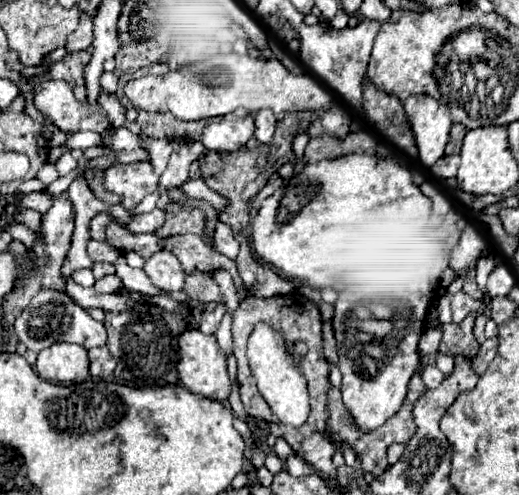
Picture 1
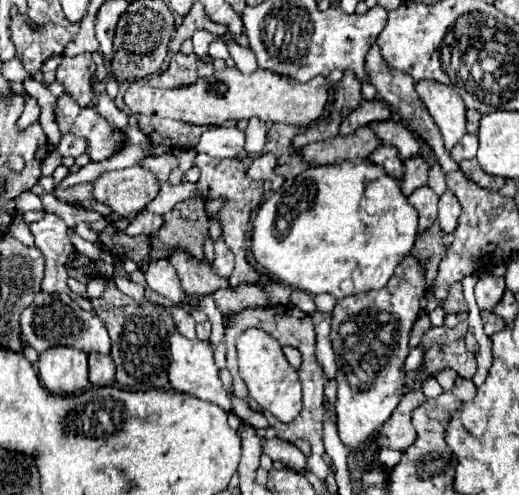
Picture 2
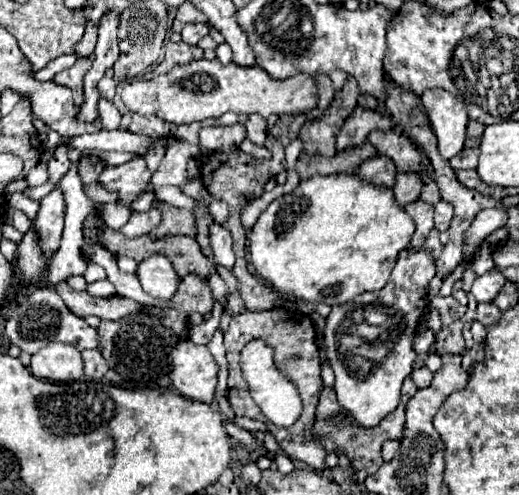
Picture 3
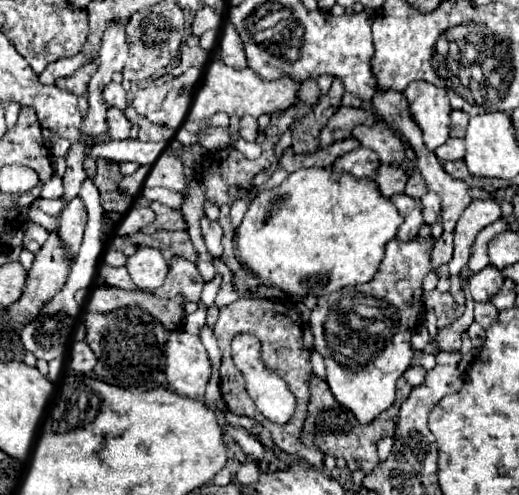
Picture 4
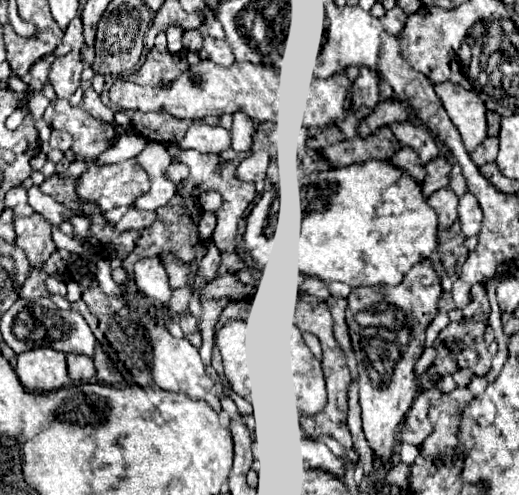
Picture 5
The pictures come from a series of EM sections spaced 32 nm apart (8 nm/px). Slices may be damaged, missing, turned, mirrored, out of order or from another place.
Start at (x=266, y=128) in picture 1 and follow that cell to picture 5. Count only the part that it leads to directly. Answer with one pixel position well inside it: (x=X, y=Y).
(x=242, y=138)

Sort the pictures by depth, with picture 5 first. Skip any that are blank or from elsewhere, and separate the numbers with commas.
5, 2, 1, 3, 4

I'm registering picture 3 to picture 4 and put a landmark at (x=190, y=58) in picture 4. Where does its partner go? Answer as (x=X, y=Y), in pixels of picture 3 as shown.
(x=173, y=53)

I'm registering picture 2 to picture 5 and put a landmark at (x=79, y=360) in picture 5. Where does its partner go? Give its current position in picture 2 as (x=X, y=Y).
(x=99, y=362)

